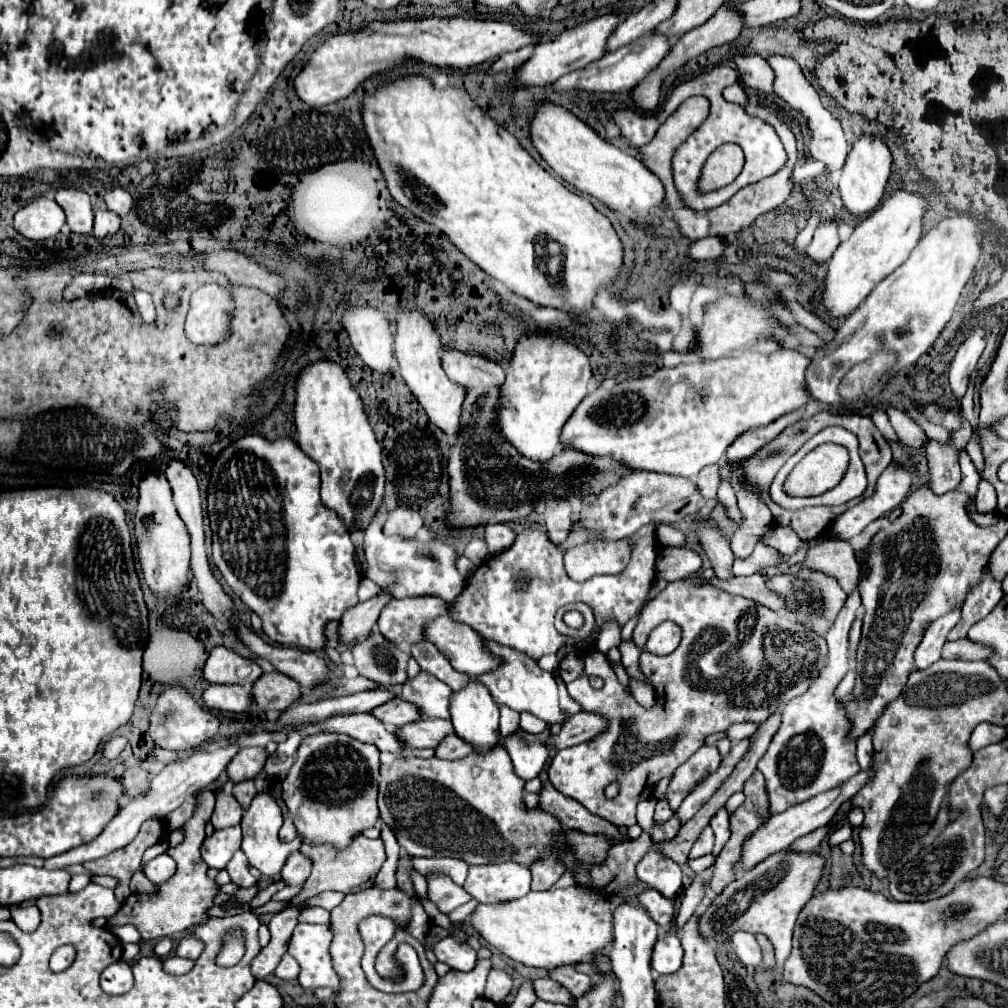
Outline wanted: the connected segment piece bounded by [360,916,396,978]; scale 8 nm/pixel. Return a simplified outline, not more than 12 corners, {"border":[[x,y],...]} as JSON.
{"border":[[384,916],[360,922],[366,944],[362,968],[374,978],[374,960],[394,936],[394,922]]}

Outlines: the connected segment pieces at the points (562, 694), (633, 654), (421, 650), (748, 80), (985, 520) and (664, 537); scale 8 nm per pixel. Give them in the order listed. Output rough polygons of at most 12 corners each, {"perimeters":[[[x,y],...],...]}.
{"perimeters":[[[558,672],[554,678],[558,682],[558,698],[560,708],[566,714],[580,712],[580,704],[576,704],[566,684],[560,680]],[[622,640],[620,654],[626,672],[646,680],[638,670],[640,648],[632,640]],[[430,642],[412,646],[422,670],[434,674],[452,690],[460,690],[468,676],[456,672]],[[736,54],[738,74],[754,90],[774,92],[772,68],[758,54]],[[970,504],[970,516],[980,526],[994,526],[998,514],[978,514]],[[668,524],[656,528],[664,546],[682,546],[684,534]]]}

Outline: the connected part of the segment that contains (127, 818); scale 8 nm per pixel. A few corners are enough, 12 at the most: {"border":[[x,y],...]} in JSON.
{"border":[[238,744],[206,746],[164,766],[98,838],[46,858],[64,870],[102,858],[208,788]]}

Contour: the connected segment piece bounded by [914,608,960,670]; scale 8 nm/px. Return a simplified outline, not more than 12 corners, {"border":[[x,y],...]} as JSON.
{"border":[[960,608],[928,626],[914,652],[918,670],[942,658],[946,636],[960,620]]}

